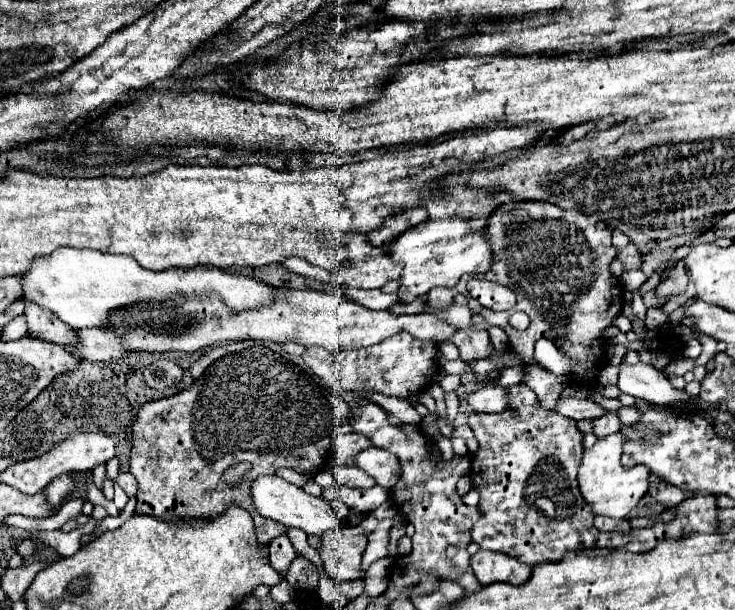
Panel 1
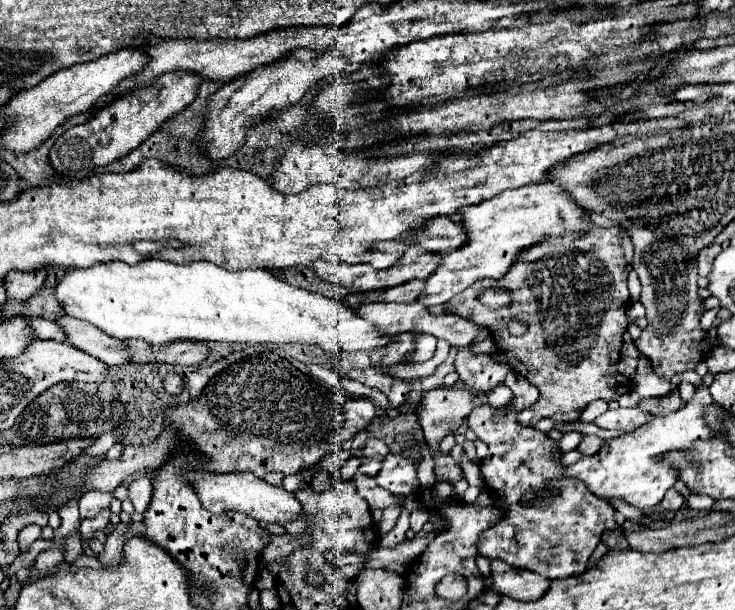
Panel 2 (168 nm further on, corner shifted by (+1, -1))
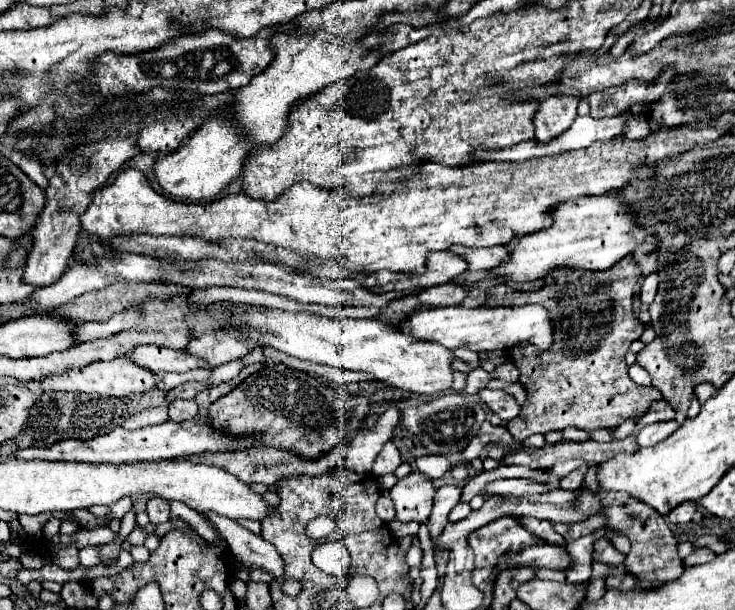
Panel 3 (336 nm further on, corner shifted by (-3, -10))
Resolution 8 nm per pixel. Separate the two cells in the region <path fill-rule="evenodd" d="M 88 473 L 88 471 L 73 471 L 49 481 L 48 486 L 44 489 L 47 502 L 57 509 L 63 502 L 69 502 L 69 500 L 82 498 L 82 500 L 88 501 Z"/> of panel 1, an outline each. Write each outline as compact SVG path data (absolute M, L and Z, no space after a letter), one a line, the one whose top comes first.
M73 471L70 472L70 476L72 476L74 485L72 491L68 492L68 495L64 497L63 502L69 502L69 500L79 499L88 501L88 494L87 494L87 477L88 471L86 472L77 472Z
M70 473L63 474L53 480L49 481L48 486L45 487L46 499L55 509L61 507L64 497L72 491L74 481Z

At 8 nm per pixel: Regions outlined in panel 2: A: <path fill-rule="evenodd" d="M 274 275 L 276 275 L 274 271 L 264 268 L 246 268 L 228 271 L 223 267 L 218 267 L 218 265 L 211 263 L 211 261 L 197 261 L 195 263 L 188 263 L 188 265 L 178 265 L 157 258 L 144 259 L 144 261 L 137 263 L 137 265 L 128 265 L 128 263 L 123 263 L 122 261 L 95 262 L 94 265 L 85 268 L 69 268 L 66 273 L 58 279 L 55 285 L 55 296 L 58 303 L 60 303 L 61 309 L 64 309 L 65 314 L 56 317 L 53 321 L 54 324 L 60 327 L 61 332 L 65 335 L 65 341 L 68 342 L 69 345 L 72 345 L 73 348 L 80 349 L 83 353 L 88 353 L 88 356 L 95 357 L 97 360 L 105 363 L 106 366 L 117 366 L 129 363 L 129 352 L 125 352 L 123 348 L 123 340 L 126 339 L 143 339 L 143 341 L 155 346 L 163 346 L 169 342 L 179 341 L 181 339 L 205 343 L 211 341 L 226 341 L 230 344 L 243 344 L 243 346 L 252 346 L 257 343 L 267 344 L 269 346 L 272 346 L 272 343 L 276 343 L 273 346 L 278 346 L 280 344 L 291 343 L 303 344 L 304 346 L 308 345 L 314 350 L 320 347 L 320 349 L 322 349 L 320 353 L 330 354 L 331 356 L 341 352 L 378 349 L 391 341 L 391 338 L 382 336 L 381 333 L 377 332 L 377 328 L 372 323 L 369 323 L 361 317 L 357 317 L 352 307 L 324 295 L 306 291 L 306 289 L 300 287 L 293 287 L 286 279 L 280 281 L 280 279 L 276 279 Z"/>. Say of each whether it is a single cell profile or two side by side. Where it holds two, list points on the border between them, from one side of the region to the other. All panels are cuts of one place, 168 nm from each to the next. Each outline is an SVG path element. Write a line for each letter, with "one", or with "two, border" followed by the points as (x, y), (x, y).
A: two, border (64, 314), (93, 324), (101, 331), (122, 340)

